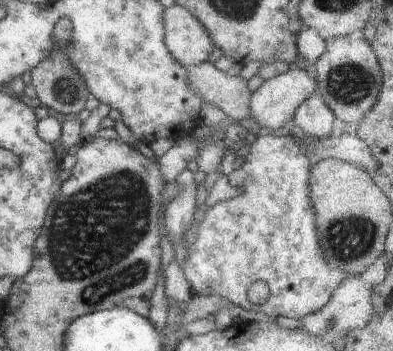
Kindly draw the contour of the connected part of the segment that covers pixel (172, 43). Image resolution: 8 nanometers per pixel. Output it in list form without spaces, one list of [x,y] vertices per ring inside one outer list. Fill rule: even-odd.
[[[180,5],[164,9],[163,29],[168,52],[185,69],[208,60],[208,55],[216,48],[203,24]]]

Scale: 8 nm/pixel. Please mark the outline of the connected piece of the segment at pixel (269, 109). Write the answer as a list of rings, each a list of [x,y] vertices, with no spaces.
[[[298,61],[294,67],[288,71],[264,81],[261,86],[251,92],[249,106],[251,108],[250,118],[254,119],[263,130],[271,132],[284,132],[284,124],[292,119],[296,109],[304,102],[304,99],[317,94],[317,78],[312,80],[307,74],[306,66]]]

